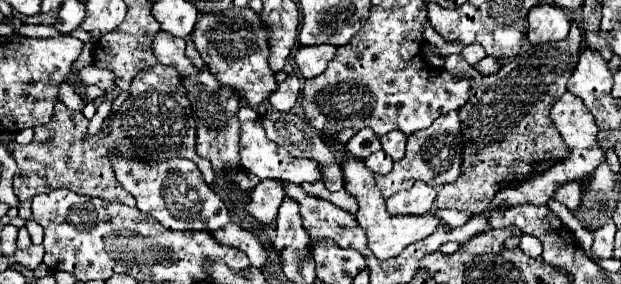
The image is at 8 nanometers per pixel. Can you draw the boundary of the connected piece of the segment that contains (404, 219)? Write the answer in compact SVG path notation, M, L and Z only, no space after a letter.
M343 154L343 172L345 172L345 190L349 194L353 194L357 198L357 204L359 204L359 210L355 214L357 222L361 224L361 228L365 230L367 234L367 248L379 258L379 260L385 260L385 258L393 258L397 256L403 248L407 248L409 244L429 236L431 232L435 232L435 228L441 224L433 212L427 212L425 216L393 216L387 212L385 208L385 200L381 198L381 192L377 190L375 186L375 180L373 180L373 172L369 168L365 168L363 160L355 160L355 158L349 158Z

